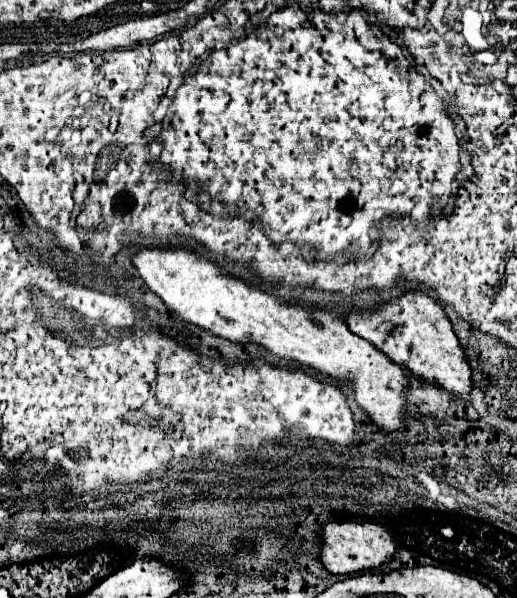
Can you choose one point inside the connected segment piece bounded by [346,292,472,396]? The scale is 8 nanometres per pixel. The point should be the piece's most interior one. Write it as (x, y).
(426, 345)

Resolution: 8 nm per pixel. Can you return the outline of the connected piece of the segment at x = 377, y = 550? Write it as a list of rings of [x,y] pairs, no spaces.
[[[330,522],[324,526],[322,534],[322,554],[320,560],[324,568],[332,574],[356,574],[364,570],[374,570],[394,560],[398,546],[394,546],[394,534],[382,524],[374,522]]]

